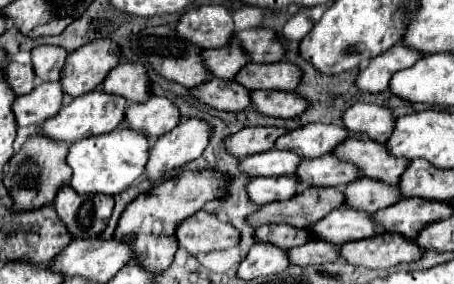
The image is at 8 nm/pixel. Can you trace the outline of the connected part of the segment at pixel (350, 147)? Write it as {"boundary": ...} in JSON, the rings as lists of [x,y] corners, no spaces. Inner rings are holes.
{"boundary":[[[362,135],[348,137],[340,147],[336,147],[334,155],[358,165],[366,177],[374,177],[390,185],[394,185],[394,181],[402,177],[402,169],[406,169],[406,165],[410,163],[402,161],[402,157],[388,157],[386,145],[370,141]]]}

